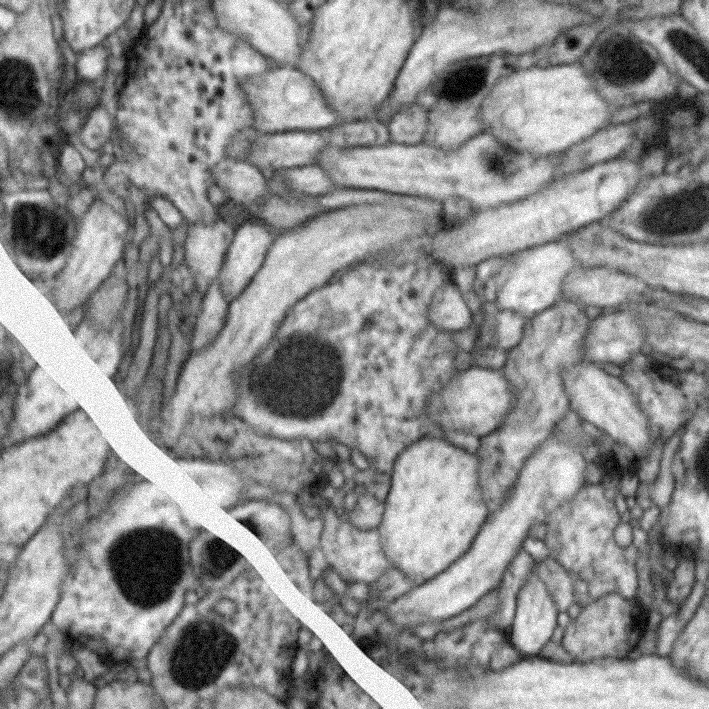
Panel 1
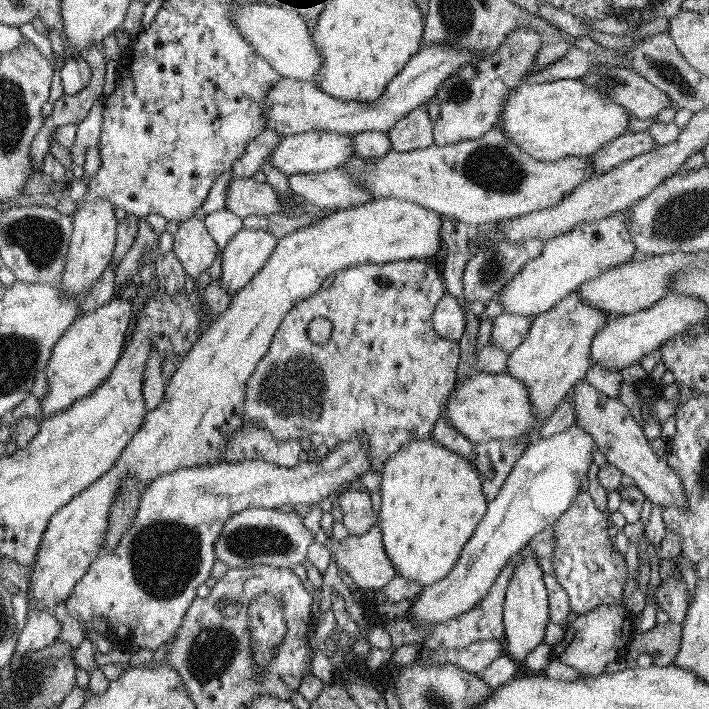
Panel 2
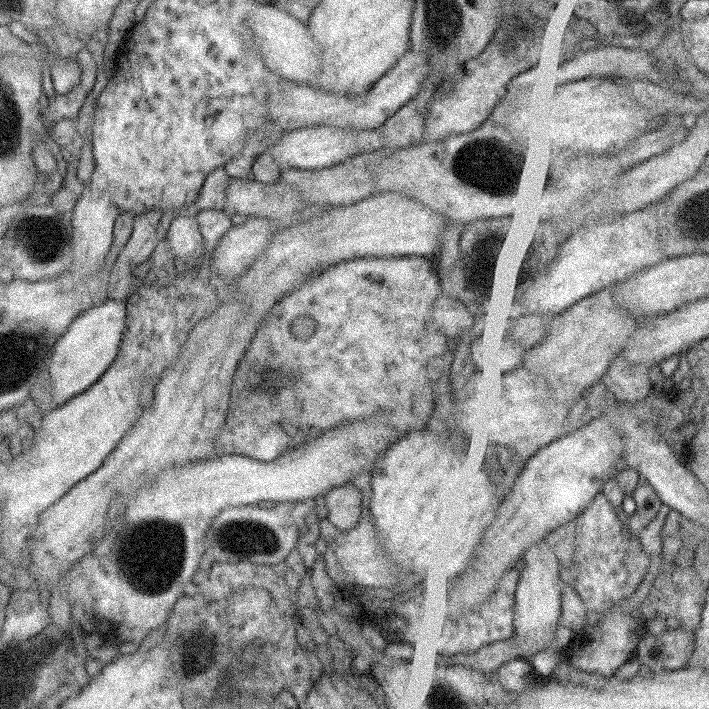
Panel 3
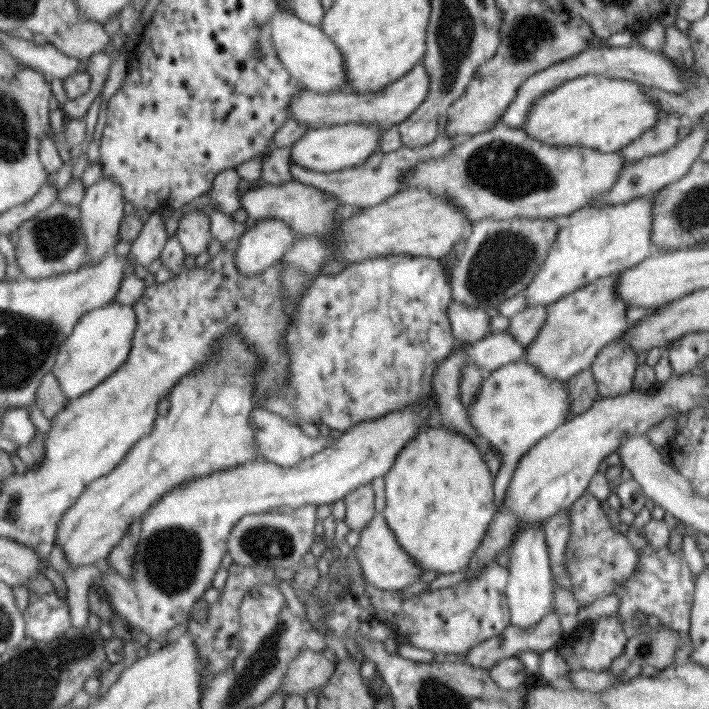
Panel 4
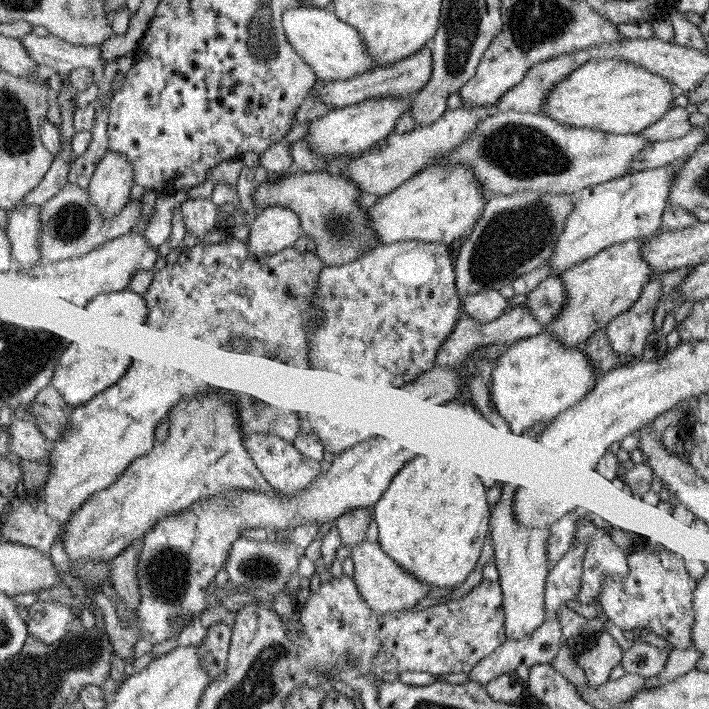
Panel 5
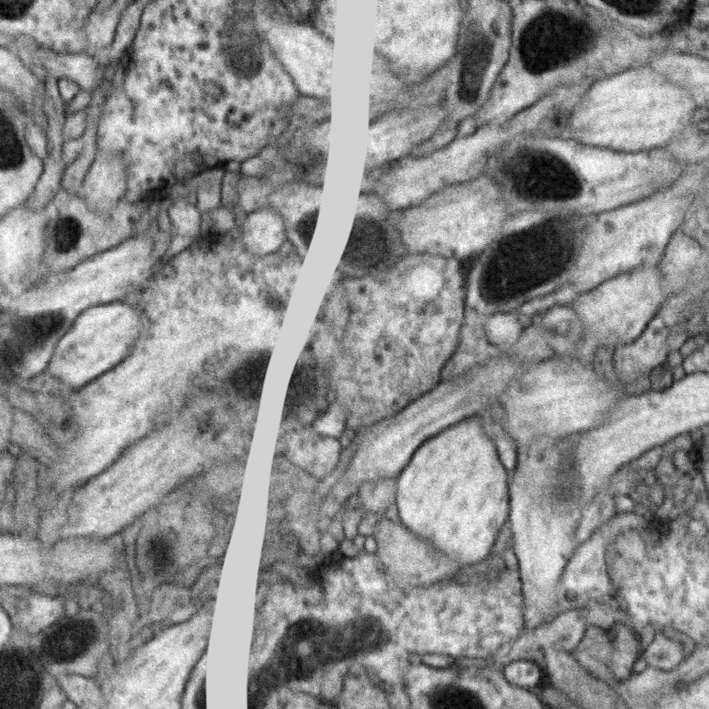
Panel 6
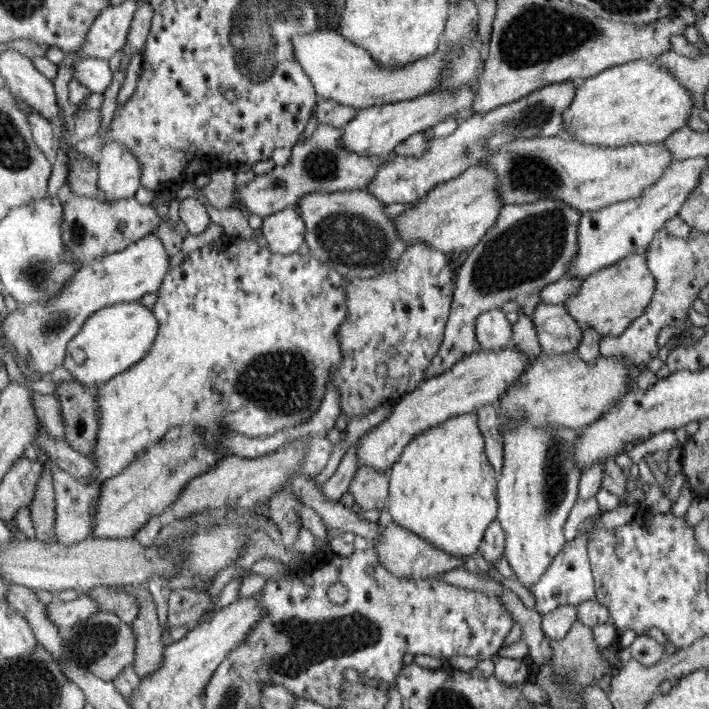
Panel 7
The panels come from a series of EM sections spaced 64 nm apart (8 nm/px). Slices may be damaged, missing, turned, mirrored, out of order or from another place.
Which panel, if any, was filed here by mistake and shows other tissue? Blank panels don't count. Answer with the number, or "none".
none

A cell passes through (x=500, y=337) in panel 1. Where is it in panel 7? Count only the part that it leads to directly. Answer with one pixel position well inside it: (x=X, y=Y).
(x=559, y=334)

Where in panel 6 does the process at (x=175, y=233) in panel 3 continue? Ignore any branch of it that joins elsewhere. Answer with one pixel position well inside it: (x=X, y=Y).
(x=185, y=218)

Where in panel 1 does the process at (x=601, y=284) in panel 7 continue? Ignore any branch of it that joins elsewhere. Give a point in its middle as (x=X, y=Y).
(x=553, y=341)

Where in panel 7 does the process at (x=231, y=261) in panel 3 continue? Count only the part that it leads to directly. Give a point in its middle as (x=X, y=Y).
(x=286, y=230)

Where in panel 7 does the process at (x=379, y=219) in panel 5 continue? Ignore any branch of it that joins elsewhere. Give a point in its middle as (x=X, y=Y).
(x=454, y=217)

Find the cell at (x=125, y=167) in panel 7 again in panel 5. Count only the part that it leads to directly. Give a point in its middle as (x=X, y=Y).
(x=109, y=190)

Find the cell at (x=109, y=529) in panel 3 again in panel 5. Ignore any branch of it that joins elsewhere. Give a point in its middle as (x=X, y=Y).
(x=124, y=569)

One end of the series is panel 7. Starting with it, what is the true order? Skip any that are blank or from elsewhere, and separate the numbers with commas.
7, 6, 5, 4, 3, 2, 1

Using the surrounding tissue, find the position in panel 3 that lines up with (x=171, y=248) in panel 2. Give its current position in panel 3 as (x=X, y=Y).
(x=163, y=246)

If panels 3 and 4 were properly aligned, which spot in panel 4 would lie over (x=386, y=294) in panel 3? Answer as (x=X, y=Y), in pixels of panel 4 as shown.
(x=395, y=296)

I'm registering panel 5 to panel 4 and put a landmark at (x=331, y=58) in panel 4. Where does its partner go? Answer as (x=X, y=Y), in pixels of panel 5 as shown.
(x=338, y=40)

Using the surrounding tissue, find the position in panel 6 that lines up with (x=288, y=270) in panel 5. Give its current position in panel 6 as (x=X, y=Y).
(x=270, y=277)

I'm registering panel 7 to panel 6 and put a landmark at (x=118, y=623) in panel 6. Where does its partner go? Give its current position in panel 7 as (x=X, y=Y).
(x=136, y=626)

